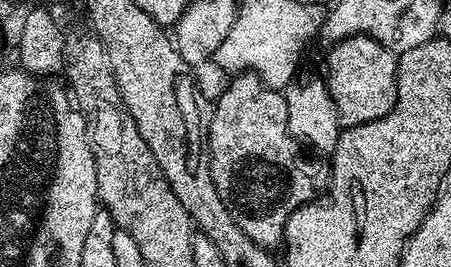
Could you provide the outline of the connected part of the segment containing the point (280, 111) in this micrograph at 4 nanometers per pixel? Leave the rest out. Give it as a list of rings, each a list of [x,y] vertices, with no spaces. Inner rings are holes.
[[[239,72],[228,81],[224,94],[213,102],[213,108],[215,111],[212,114],[210,111],[207,128],[213,184],[217,184],[217,192],[221,192],[221,200],[225,200],[237,228],[259,246],[275,248],[283,242],[283,229],[289,216],[298,206],[304,206],[316,197],[315,178],[303,159],[301,143],[289,132],[287,99],[280,91],[264,86],[256,74]]]

